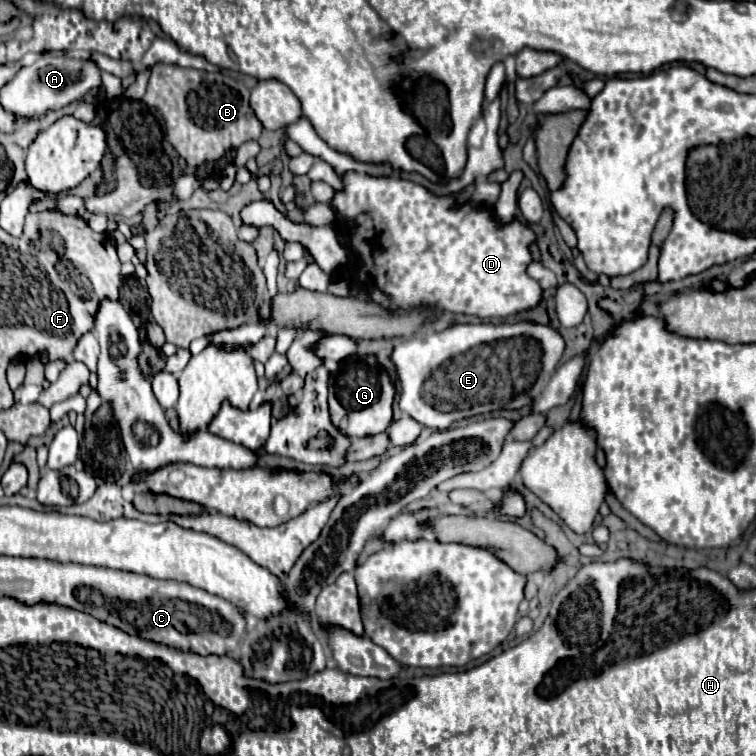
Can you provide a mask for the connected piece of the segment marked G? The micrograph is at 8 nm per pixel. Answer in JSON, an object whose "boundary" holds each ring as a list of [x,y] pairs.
{"boundary":[[[350,356],[342,368],[330,376],[330,416],[332,424],[348,438],[380,434],[392,422],[392,400],[394,386],[386,370],[380,368],[374,356]]]}

